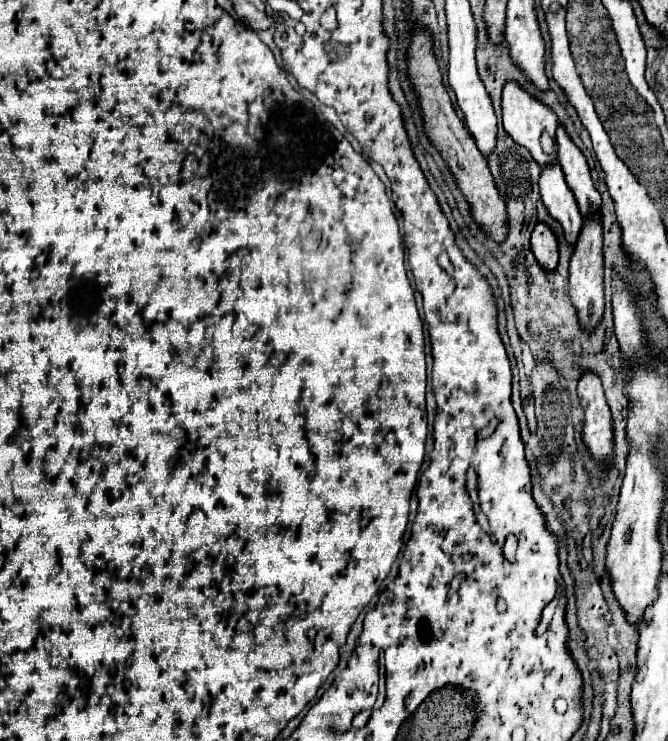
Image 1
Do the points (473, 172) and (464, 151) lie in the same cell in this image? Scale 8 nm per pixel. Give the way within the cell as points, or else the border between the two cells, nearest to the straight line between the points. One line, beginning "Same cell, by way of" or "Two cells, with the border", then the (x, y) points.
Same cell, by way of (471, 161)

